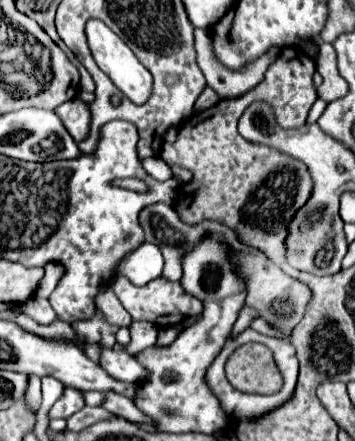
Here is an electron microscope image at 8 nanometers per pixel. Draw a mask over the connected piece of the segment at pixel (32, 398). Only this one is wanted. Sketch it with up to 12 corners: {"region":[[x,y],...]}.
{"region":[[29,376],[25,404],[33,414],[41,408],[41,380]]}

